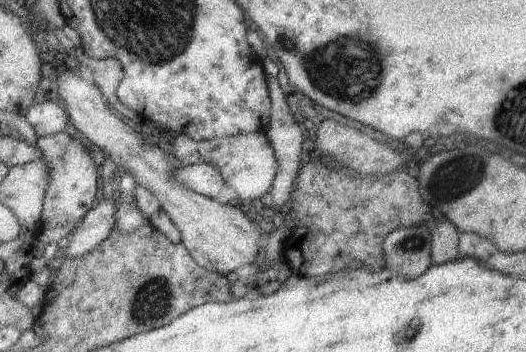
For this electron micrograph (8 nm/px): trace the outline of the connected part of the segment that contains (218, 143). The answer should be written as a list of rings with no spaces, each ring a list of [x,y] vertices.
[[[253,132],[250,134],[216,137],[210,140],[198,140],[189,136],[169,137],[172,146],[173,156],[180,161],[183,166],[195,164],[212,164],[216,166],[226,184],[237,191],[237,196],[244,200],[258,200],[266,194],[272,194],[271,190],[276,180],[278,168],[278,158],[274,152],[274,147],[267,134]]]

